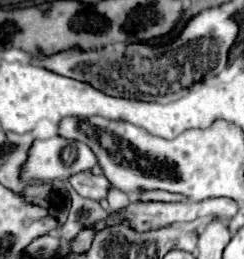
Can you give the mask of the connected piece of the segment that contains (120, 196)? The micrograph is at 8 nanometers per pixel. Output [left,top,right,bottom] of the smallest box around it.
[107,188,129,210]

